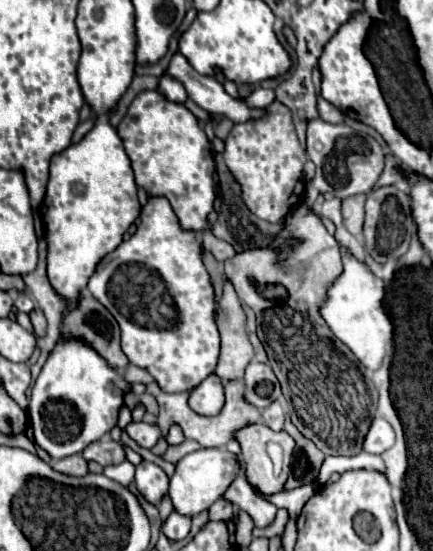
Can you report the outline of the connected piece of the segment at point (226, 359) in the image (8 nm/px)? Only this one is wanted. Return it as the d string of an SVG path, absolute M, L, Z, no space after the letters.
M228 279L224 283L224 293L218 301L218 309L220 311L216 311L216 325L222 337L222 349L216 375L222 379L240 379L246 365L252 361L254 349L246 335L246 315L242 311L234 285Z

